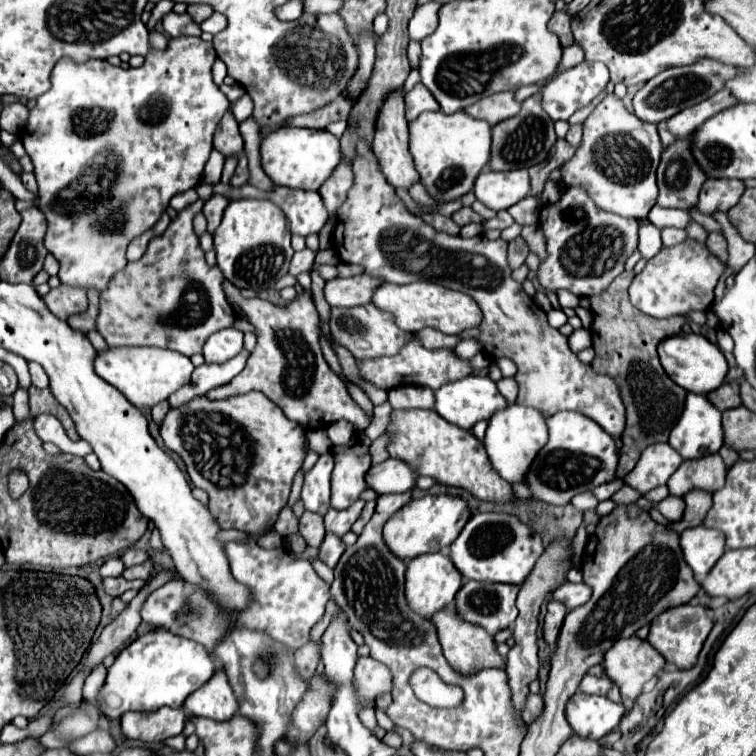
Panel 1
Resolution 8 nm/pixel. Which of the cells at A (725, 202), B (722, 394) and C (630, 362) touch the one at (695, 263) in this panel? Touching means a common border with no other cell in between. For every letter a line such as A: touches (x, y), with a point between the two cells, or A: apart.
A: apart
B: apart
C: touches (646, 312)

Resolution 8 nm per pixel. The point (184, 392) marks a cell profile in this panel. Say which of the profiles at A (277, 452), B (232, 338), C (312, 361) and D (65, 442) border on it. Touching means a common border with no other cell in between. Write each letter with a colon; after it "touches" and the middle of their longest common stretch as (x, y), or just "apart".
A: touches (188, 402)
B: touches (225, 361)
C: touches (232, 378)
D: apart

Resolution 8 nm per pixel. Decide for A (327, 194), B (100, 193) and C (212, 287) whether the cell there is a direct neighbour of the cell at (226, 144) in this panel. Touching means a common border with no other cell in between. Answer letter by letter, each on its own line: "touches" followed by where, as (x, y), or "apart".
A: apart
B: touches (216, 127)
C: apart

